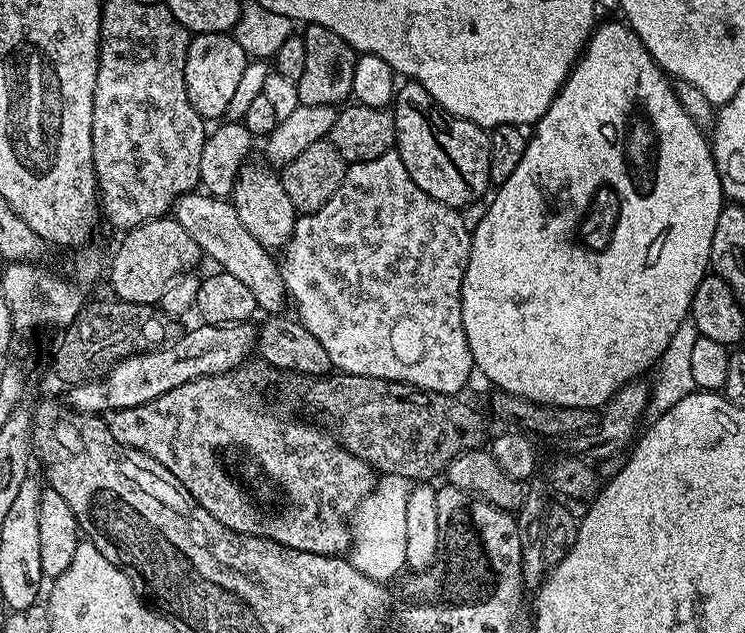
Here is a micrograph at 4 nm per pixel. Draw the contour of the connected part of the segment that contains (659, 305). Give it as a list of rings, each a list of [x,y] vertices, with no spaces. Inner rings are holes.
[[[612,20],[609,24],[601,23],[592,29],[592,37],[588,39],[584,53],[572,67],[572,73],[560,87],[560,93],[554,98],[554,102],[550,102],[550,110],[546,110],[543,118],[536,121],[531,129],[531,139],[526,146],[526,154],[522,154],[522,162],[518,162],[518,170],[514,170],[514,174],[510,174],[510,178],[506,178],[506,182],[495,189],[496,196],[494,192],[490,210],[486,210],[478,228],[471,232],[470,262],[462,278],[462,326],[466,330],[472,363],[478,369],[479,375],[481,372],[490,383],[496,384],[492,386],[499,391],[539,404],[600,410],[624,384],[643,377],[643,372],[659,361],[666,346],[670,346],[670,338],[674,338],[674,330],[678,330],[678,326],[682,326],[682,322],[689,319],[698,282],[702,282],[702,278],[709,275],[714,226],[718,226],[718,214],[726,203],[709,137],[698,126],[694,126],[694,118],[690,118],[690,114],[682,110],[682,102],[678,102],[676,89],[670,83],[668,73],[657,66],[646,46],[642,46],[638,34],[634,34],[634,30],[627,23],[617,20]],[[648,160],[672,160],[672,200],[668,200],[668,212],[664,212],[660,180],[656,180],[656,176],[652,176],[648,168],[624,168],[624,164],[648,164]],[[602,192],[610,192],[614,196],[616,218],[610,232],[606,234],[606,240],[602,242],[600,238],[598,242],[592,242],[586,234],[586,222],[590,220]],[[664,216],[672,220],[672,224],[668,224],[668,244],[664,244],[664,224],[660,224]],[[660,248],[672,248],[672,292],[664,292],[664,260],[668,260],[668,256],[664,256]],[[648,280],[652,280],[652,288],[644,288],[644,292],[632,292],[632,284],[648,284]]]

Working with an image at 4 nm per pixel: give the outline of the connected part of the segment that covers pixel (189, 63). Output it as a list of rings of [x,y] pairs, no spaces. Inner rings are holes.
[[[227,32],[195,33],[189,39],[186,54],[186,94],[190,98],[190,106],[194,106],[205,121],[212,122],[223,117],[230,106],[234,89],[242,79],[242,70],[246,70],[249,63],[250,58],[242,46],[238,46],[235,35]]]

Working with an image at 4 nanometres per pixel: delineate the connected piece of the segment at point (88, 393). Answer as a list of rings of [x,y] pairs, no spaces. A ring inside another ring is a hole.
[[[197,323],[197,328],[189,330],[185,336],[173,339],[149,352],[136,353],[117,362],[100,379],[71,385],[67,389],[67,407],[73,412],[111,414],[121,412],[154,398],[162,398],[170,390],[182,386],[200,376],[213,376],[241,367],[248,355],[253,355],[257,347],[258,328],[255,323],[206,324]],[[177,338],[177,340],[176,340]],[[176,340],[176,341],[175,341]]]

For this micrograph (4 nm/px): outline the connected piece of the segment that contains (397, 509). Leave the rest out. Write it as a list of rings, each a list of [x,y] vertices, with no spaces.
[[[381,475],[372,493],[360,503],[352,530],[350,559],[362,574],[381,582],[389,582],[406,568],[406,506],[409,481],[401,476]]]

